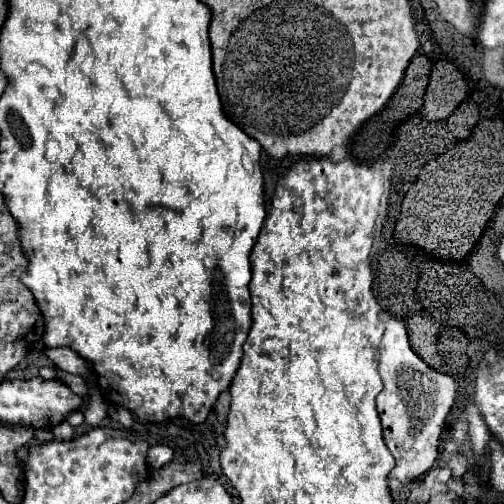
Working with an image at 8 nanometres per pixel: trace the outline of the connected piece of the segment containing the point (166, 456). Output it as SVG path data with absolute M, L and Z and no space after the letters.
M152 446L150 448L150 452L148 452L148 464L152 466L152 468L162 468L162 466L166 466L170 460L174 458L174 452L172 452L172 448L170 446Z

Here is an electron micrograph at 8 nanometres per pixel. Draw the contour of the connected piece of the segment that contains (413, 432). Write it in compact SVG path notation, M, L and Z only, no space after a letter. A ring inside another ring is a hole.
M388 316L386 319L378 354L378 371L384 382L384 392L378 396L378 414L382 420L386 446L396 460L396 466L390 470L388 478L408 484L432 468L438 458L438 440L444 430L446 416L454 406L456 386L448 374L432 370L414 354L408 342L406 326L398 318Z

